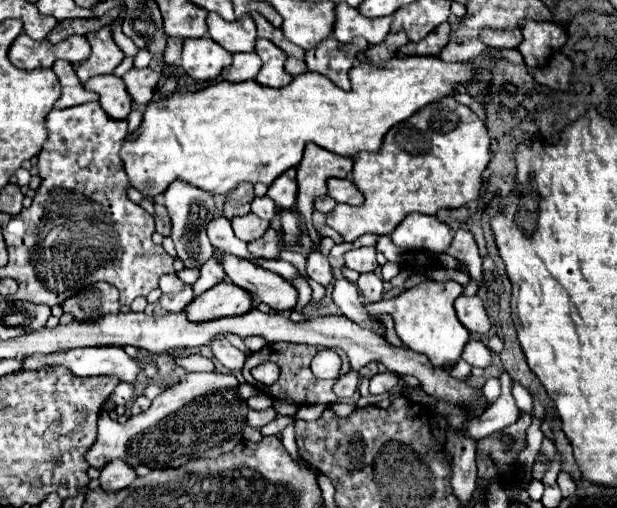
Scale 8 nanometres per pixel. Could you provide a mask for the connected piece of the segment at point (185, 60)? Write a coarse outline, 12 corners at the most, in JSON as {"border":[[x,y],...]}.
{"border":[[209,36],[187,38],[181,68],[195,80],[217,78],[233,56]]}

